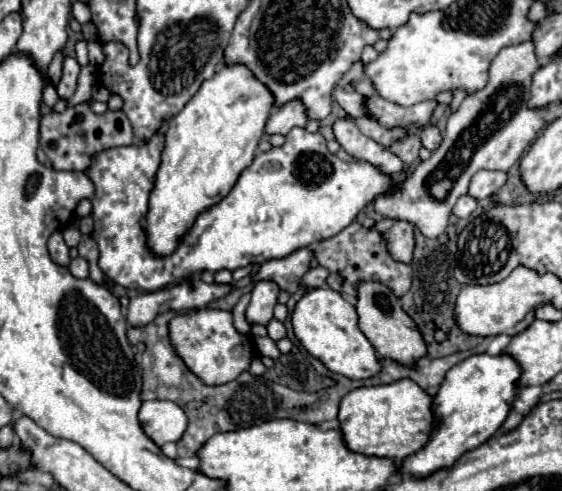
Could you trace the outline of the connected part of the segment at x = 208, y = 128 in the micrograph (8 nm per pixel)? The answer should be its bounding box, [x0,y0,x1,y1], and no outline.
[144,66,274,258]

